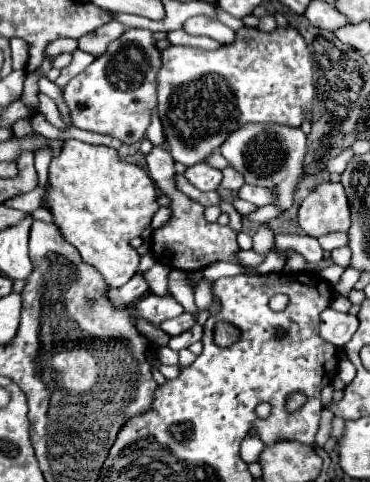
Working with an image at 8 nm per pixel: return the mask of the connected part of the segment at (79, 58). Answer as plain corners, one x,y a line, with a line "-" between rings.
75,52
73,54
73,60
71,60
71,64
67,66
67,68
63,68
61,70
61,76
57,78
57,86
65,86
73,76
77,76
79,72
83,72
91,62
93,62
95,58
91,56
91,54
85,54
85,52

